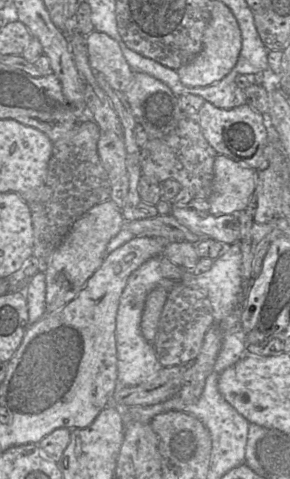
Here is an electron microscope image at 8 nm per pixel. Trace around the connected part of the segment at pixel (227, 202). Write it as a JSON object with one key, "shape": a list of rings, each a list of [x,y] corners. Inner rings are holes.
{"shape":[[[218,154],[214,161],[212,193],[208,198],[216,215],[243,211],[255,190],[256,170]]]}

